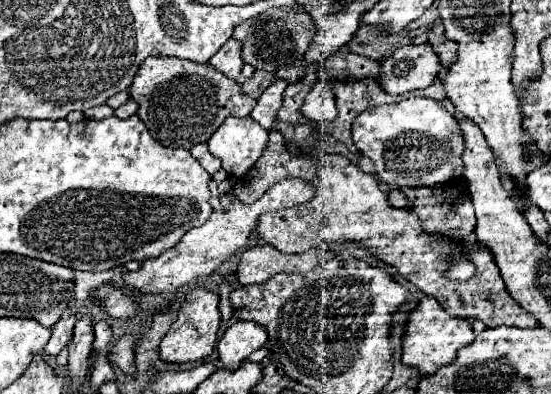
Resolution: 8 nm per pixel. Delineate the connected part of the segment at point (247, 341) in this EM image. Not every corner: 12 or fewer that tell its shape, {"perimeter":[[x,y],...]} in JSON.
{"perimeter":[[235,321],[217,343],[219,363],[235,371],[267,343],[265,327]]}

